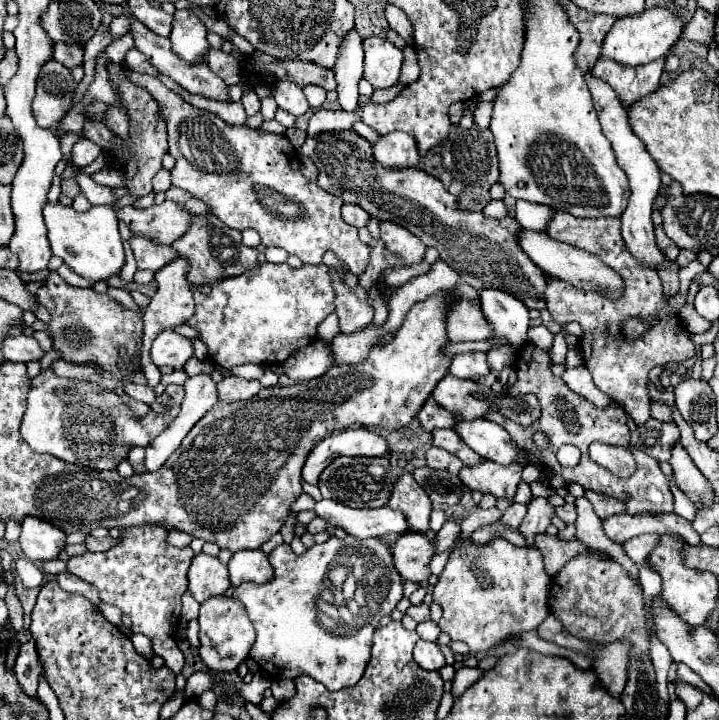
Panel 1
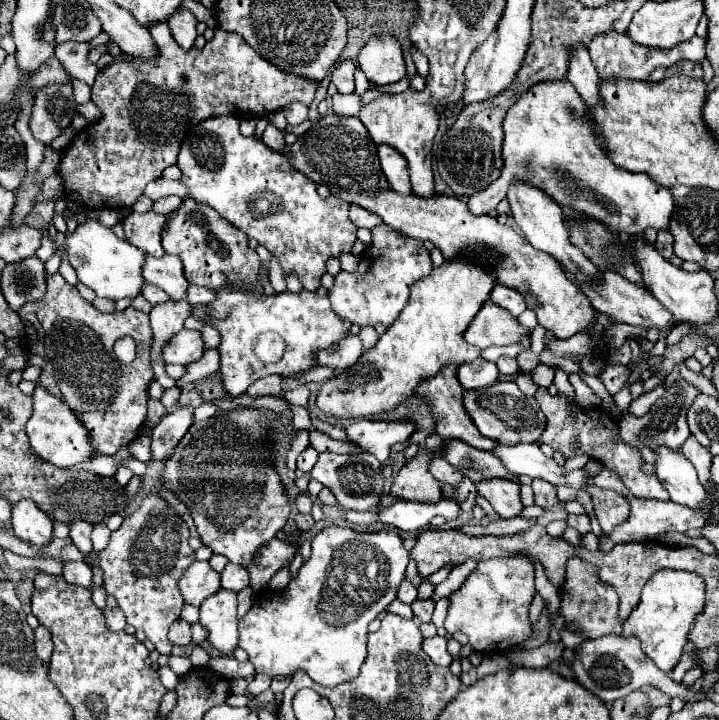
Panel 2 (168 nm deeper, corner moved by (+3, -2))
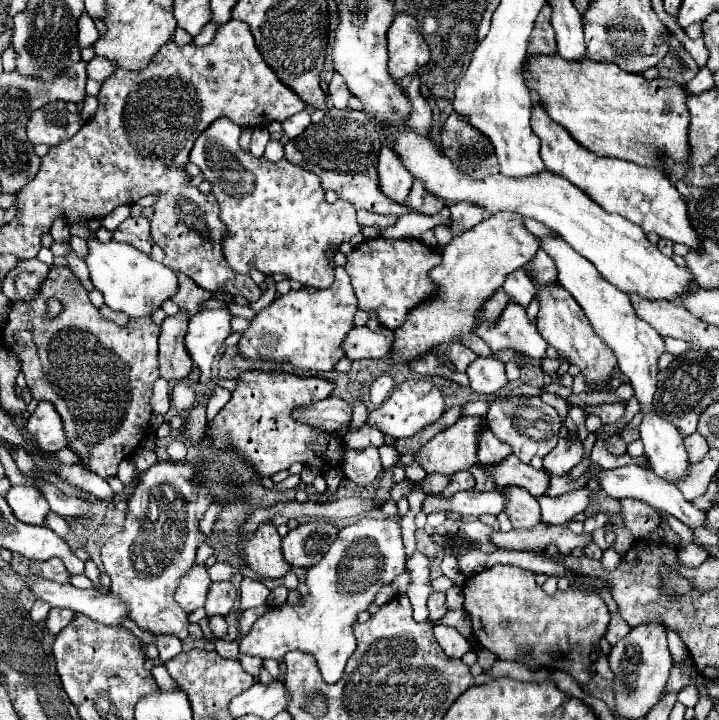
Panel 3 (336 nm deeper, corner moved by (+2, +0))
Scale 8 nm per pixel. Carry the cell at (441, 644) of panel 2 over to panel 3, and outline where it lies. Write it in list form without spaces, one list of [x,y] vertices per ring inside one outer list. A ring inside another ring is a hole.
[[[434,625],[434,635],[436,635],[436,641],[440,643],[440,647],[444,649],[444,653],[450,659],[462,659],[462,655],[470,651],[470,643],[454,627]]]

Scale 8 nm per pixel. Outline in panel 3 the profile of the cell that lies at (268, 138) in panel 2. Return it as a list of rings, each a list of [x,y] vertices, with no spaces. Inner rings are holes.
[[[270,141],[270,143],[266,145],[266,151],[264,151],[264,159],[268,159],[268,161],[276,163],[276,161],[280,161],[282,157],[284,157],[284,149],[282,149],[282,143],[280,143],[280,141]]]

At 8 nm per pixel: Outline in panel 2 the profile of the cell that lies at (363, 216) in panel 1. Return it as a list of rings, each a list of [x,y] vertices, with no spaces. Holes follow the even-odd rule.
[[[349,205],[349,219],[357,227],[365,227],[365,229],[373,229],[381,223],[381,219],[377,215],[373,215],[371,211],[365,211],[363,207],[355,207],[355,205]]]

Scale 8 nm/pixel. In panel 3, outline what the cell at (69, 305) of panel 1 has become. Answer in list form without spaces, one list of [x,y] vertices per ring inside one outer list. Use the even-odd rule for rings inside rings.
[[[54,265],[48,275],[50,275],[50,277],[48,277],[48,281],[44,281],[44,289],[40,289],[40,293],[38,293],[32,301],[18,301],[18,303],[14,301],[14,303],[12,303],[10,313],[8,313],[8,317],[6,317],[6,321],[4,321],[4,327],[2,327],[2,341],[4,341],[2,345],[4,345],[6,349],[10,349],[10,351],[20,359],[20,363],[22,363],[22,365],[20,365],[20,371],[22,371],[24,377],[26,377],[26,383],[28,383],[28,389],[30,389],[32,397],[38,399],[38,401],[40,401],[40,399],[50,401],[50,403],[56,407],[56,411],[60,413],[62,423],[64,423],[64,433],[66,433],[68,447],[80,457],[80,461],[82,461],[80,465],[84,465],[88,471],[96,473],[98,477],[108,479],[108,477],[114,477],[114,475],[118,473],[120,461],[126,459],[128,455],[132,455],[132,453],[136,451],[136,447],[140,447],[140,443],[142,443],[144,437],[146,437],[144,433],[146,433],[146,429],[148,429],[148,425],[150,425],[150,417],[146,415],[146,401],[150,401],[152,385],[154,385],[154,381],[160,377],[160,373],[158,373],[158,333],[160,333],[160,327],[154,325],[150,317],[130,319],[126,327],[118,327],[118,325],[114,325],[112,321],[104,319],[104,317],[100,315],[100,311],[90,303],[88,291],[82,287],[82,283],[74,277],[74,273],[72,273],[70,269],[66,269],[66,267],[56,267],[56,265]],[[50,297],[60,299],[62,305],[64,305],[64,311],[62,311],[56,319],[48,319],[48,315],[46,315],[46,301],[48,301]]]

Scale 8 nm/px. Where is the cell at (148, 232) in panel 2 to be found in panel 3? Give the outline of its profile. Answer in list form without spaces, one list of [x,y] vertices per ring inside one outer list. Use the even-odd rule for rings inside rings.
[[[128,217],[114,233],[112,233],[114,241],[120,243],[128,243],[140,251],[144,251],[146,255],[150,255],[156,261],[164,259],[164,251],[160,251],[160,247],[152,241],[150,237],[150,223],[144,217]]]

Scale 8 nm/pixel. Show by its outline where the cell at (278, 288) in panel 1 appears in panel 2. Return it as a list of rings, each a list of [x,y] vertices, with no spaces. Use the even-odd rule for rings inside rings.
[[[227,283],[227,287],[221,287],[219,291],[215,291],[215,295],[217,299],[213,303],[195,305],[193,315],[199,317],[205,325],[215,327],[221,335],[221,343],[217,347],[219,371],[223,373],[223,385],[231,397],[245,393],[253,381],[267,377],[271,373],[287,377],[295,371],[305,371],[313,367],[315,365],[313,355],[319,349],[339,343],[345,337],[345,331],[349,329],[349,323],[333,313],[327,299],[327,289],[323,287],[319,287],[317,291],[301,289],[299,293],[283,291],[273,295],[263,293],[261,297],[257,297],[253,291],[245,287],[231,287]],[[265,331],[279,333],[287,343],[283,357],[271,365],[261,363],[259,357],[251,353],[255,337]]]

